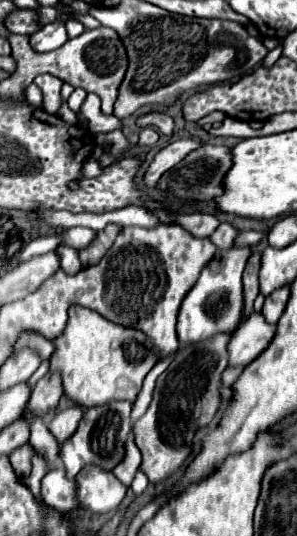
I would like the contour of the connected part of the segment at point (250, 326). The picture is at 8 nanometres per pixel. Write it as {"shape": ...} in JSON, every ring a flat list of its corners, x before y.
{"shape":[[252,313,252,317,244,325,240,325,228,345,230,365,238,367,252,363,270,345,274,333,276,325,268,325,262,313]]}

